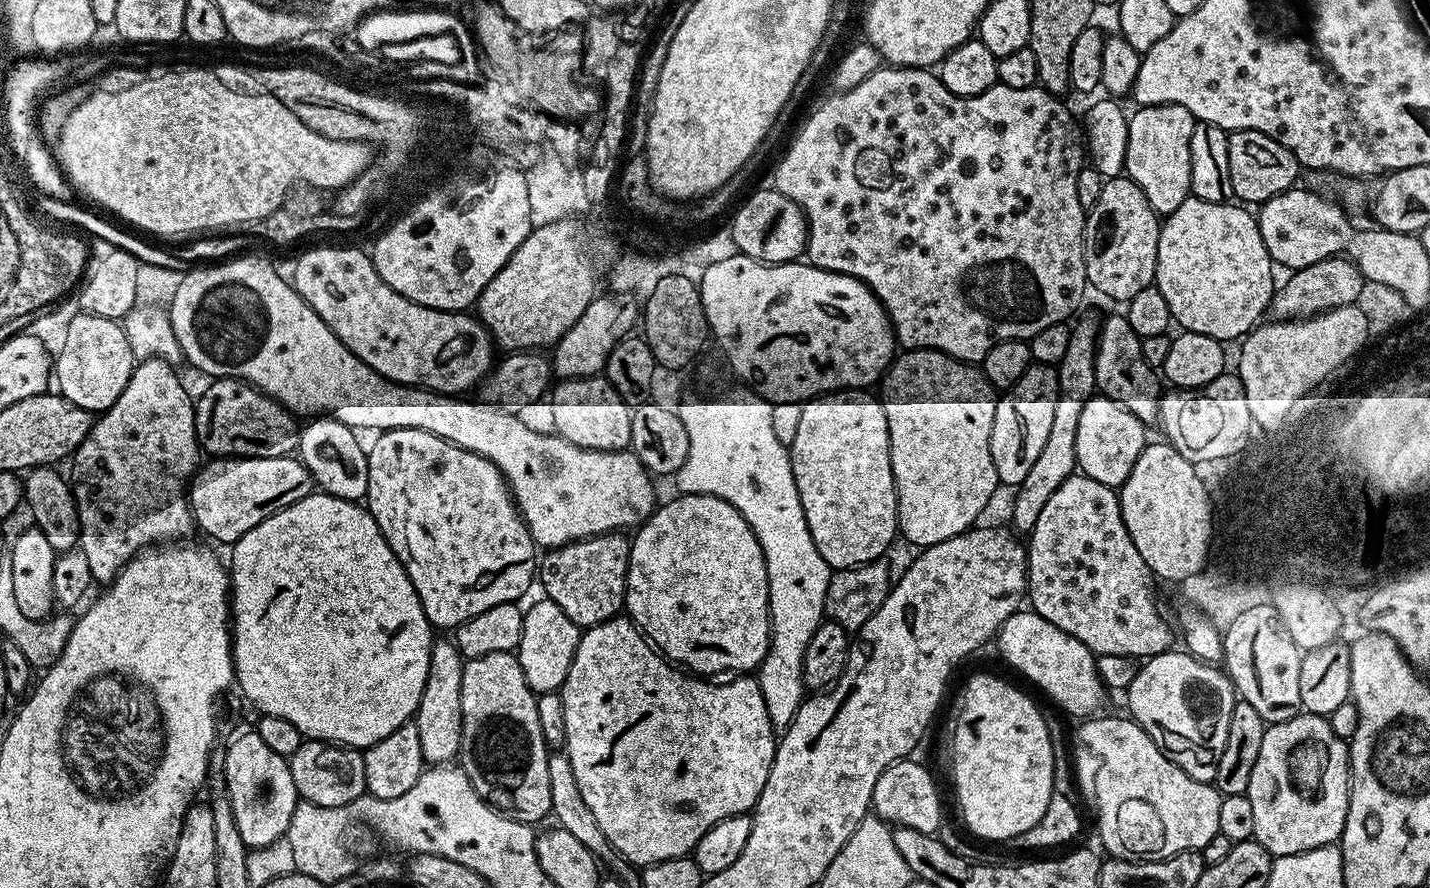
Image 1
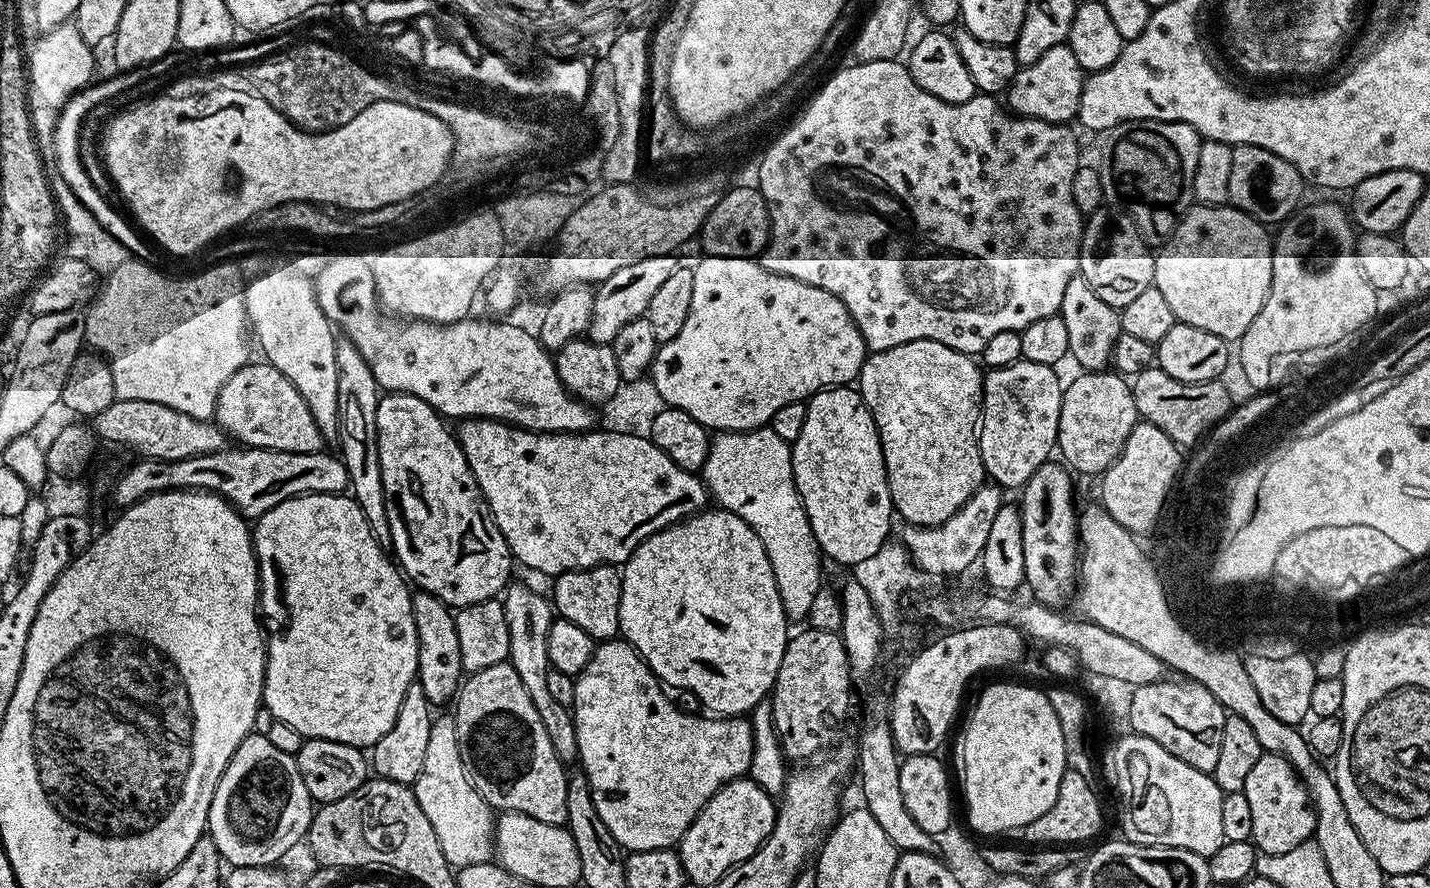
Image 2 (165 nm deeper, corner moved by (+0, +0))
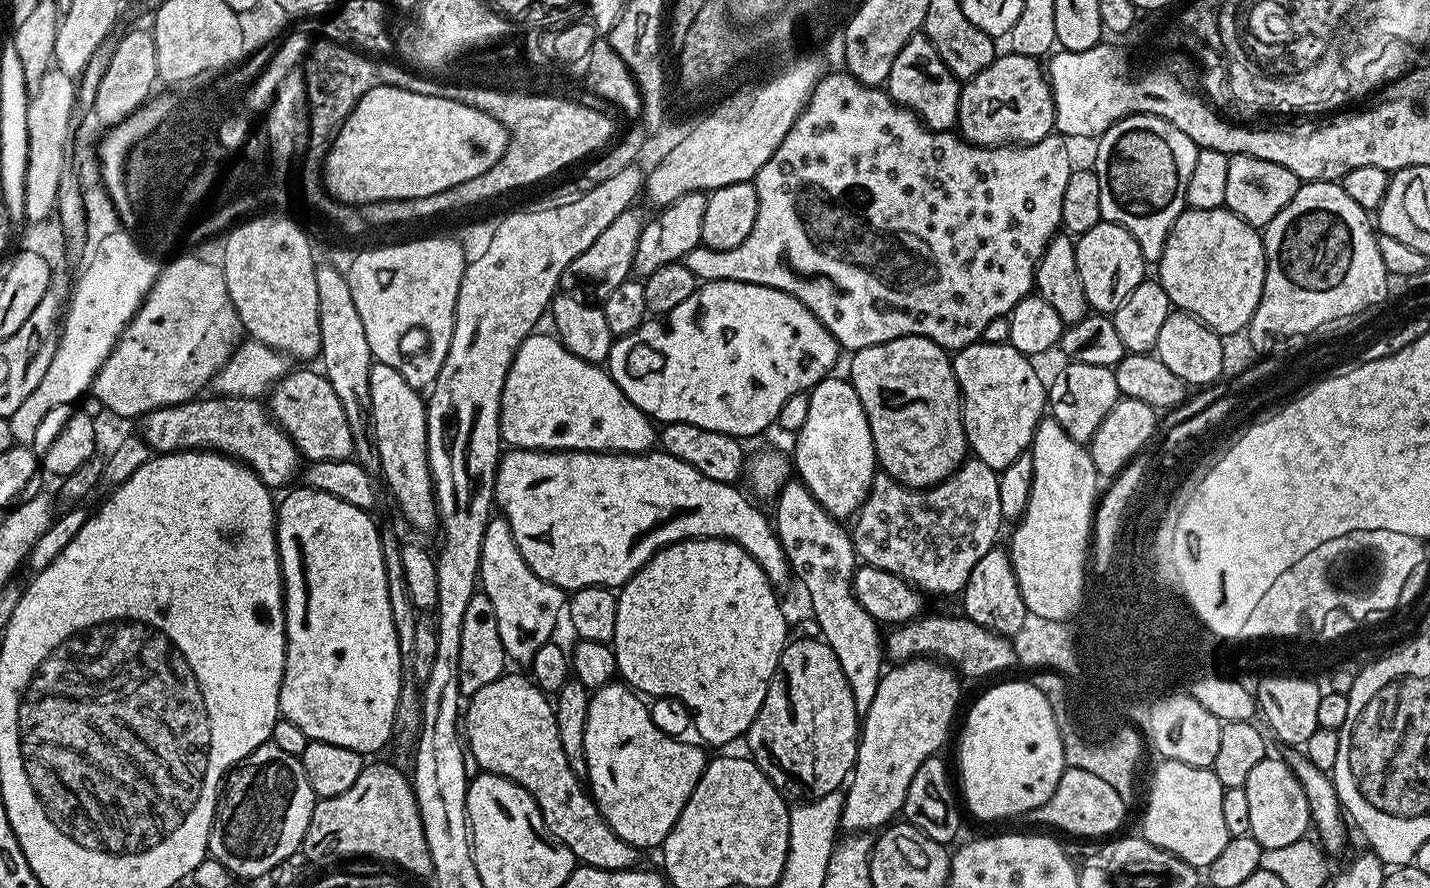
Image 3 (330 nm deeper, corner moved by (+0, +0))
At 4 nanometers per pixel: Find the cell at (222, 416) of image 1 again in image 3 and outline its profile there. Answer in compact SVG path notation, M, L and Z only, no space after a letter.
M304 366L300 373L289 375L276 385L270 393L270 411L282 430L294 442L303 459L308 462L334 462L353 459L350 422L346 422L346 410L334 394L334 386L324 376L323 371L311 372Z

